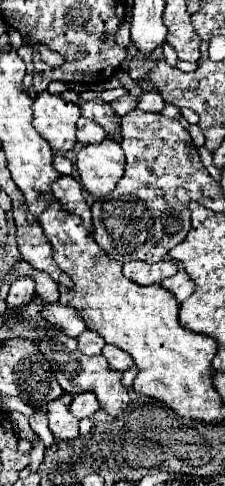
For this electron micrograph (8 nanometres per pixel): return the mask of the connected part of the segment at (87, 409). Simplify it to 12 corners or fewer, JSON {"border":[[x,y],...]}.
{"border":[[93,393],[75,395],[71,413],[77,419],[91,417],[99,409]]}

